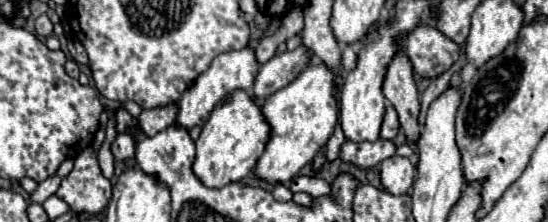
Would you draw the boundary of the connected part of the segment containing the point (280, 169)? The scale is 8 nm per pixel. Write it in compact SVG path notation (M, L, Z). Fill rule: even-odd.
M323 62L309 64L291 84L277 90L261 106L263 118L271 128L263 154L259 156L253 174L267 184L285 184L313 160L317 150L327 144L337 122L337 100L333 74Z

